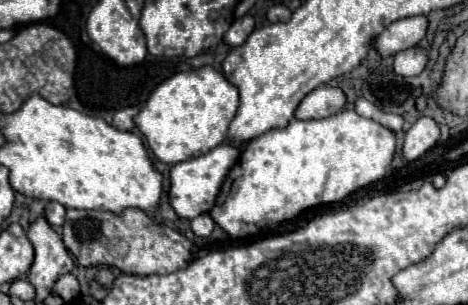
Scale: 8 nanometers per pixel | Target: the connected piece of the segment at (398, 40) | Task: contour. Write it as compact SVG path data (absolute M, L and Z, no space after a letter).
M426 16L402 18L398 22L392 22L390 26L386 26L380 34L376 34L372 40L372 46L382 58L390 58L396 52L416 46L424 38L426 26L428 26Z

